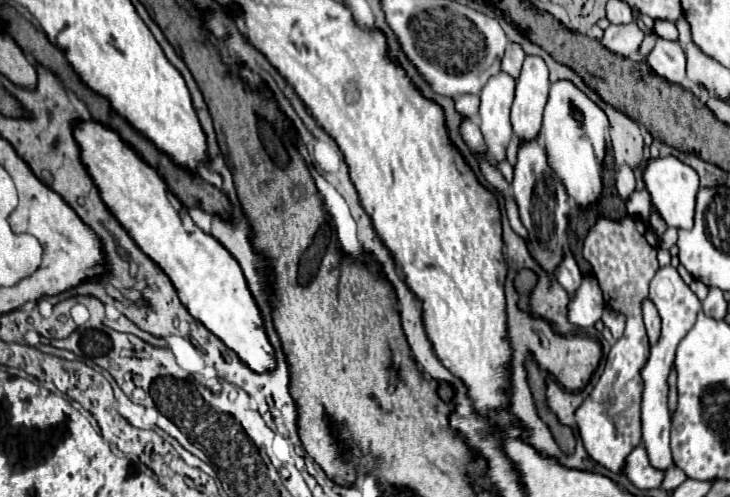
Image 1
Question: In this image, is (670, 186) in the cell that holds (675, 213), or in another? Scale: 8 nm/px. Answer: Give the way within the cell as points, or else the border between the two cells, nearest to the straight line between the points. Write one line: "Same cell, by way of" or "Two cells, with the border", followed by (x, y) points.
Same cell, by way of (678, 211)

